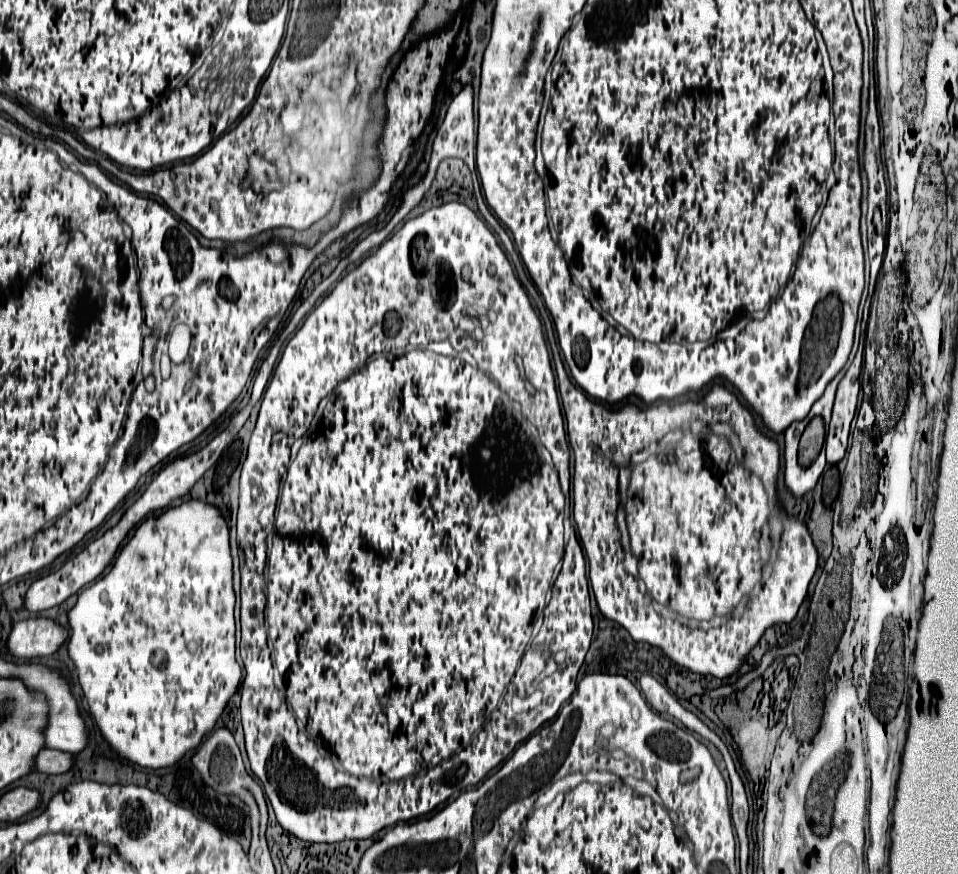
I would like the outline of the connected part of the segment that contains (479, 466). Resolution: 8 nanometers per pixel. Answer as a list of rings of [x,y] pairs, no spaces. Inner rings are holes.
[[[447,202],[447,204],[441,204],[441,206],[435,206],[435,208],[431,208],[431,210],[427,210],[427,212],[423,212],[423,214],[421,214],[421,216],[417,216],[417,218],[411,218],[411,220],[407,220],[407,222],[405,222],[405,224],[403,224],[403,226],[401,226],[401,228],[399,228],[399,230],[397,230],[397,232],[395,232],[395,234],[393,234],[393,236],[391,236],[391,238],[387,238],[387,240],[385,240],[385,242],[383,242],[383,244],[381,244],[381,246],[379,246],[379,248],[377,248],[377,250],[375,250],[375,252],[373,252],[373,254],[371,254],[371,256],[367,256],[367,258],[365,258],[365,260],[363,260],[363,262],[361,262],[361,264],[359,264],[359,266],[357,266],[357,268],[353,268],[353,270],[351,270],[351,272],[347,272],[347,276],[345,276],[345,278],[341,278],[341,280],[339,280],[339,282],[337,282],[337,286],[335,286],[335,288],[333,288],[333,290],[331,290],[331,292],[329,292],[329,294],[327,294],[327,296],[325,296],[325,298],[323,298],[323,302],[321,302],[321,304],[319,304],[319,306],[317,306],[317,308],[315,308],[315,310],[313,310],[313,312],[311,312],[311,314],[309,314],[309,316],[307,316],[307,318],[305,318],[305,322],[303,322],[303,326],[301,326],[301,328],[299,328],[299,330],[297,330],[297,332],[295,332],[295,336],[293,336],[293,338],[291,338],[291,340],[289,340],[289,342],[287,342],[287,346],[285,346],[285,350],[283,350],[283,354],[281,354],[281,360],[279,360],[279,364],[277,364],[277,368],[275,368],[275,372],[273,372],[273,376],[271,376],[271,382],[269,382],[269,384],[267,384],[267,390],[265,390],[265,396],[263,396],[263,404],[261,404],[261,410],[259,410],[259,418],[257,418],[257,426],[255,426],[255,430],[253,430],[253,436],[251,436],[251,442],[249,442],[249,445],[248,445],[248,450],[247,450],[247,455],[246,455],[246,458],[245,458],[245,460],[244,460],[244,462],[243,462],[243,464],[242,464],[242,470],[241,470],[241,475],[240,475],[240,480],[239,480],[239,508],[238,508],[238,513],[237,513],[237,524],[236,524],[236,529],[237,529],[237,544],[239,544],[239,548],[241,548],[241,658],[243,658],[243,666],[245,666],[245,680],[243,680],[243,686],[240,686],[240,688],[239,688],[239,693],[240,693],[240,704],[239,704],[239,712],[240,712],[240,713],[241,713],[241,718],[243,718],[243,731],[244,731],[244,738],[245,738],[245,746],[246,746],[246,751],[247,751],[247,756],[249,756],[249,764],[251,764],[251,770],[253,770],[253,774],[255,774],[255,776],[257,776],[257,778],[259,778],[259,782],[261,782],[261,786],[263,786],[263,790],[265,790],[265,796],[267,796],[267,800],[269,800],[269,802],[271,802],[271,806],[273,806],[273,810],[275,810],[275,818],[277,818],[277,822],[279,822],[279,826],[281,826],[281,828],[283,828],[283,830],[287,830],[287,832],[289,832],[289,834],[293,834],[293,836],[297,836],[297,838],[299,838],[299,840],[305,840],[305,842],[341,842],[341,840],[349,840],[349,838],[371,838],[371,836],[373,836],[373,834],[377,834],[377,832],[379,832],[379,830],[383,830],[383,828],[387,828],[387,827],[391,827],[391,826],[394,826],[394,825],[395,825],[395,824],[397,824],[397,822],[407,822],[407,820],[411,820],[411,818],[417,818],[417,816],[425,816],[425,814],[429,814],[429,812],[431,812],[431,810],[435,810],[435,808],[437,808],[437,806],[439,806],[439,804],[443,804],[443,802],[447,802],[447,800],[449,800],[449,798],[453,798],[453,796],[455,796],[455,794],[459,794],[459,792],[463,792],[463,790],[465,790],[465,788],[469,788],[469,786],[475,786],[475,784],[479,784],[479,782],[481,782],[481,780],[483,780],[483,778],[485,778],[485,776],[487,776],[487,774],[489,774],[489,772],[491,772],[491,770],[493,770],[493,768],[497,768],[497,766],[499,766],[499,764],[501,764],[501,762],[503,762],[503,760],[505,760],[505,758],[507,758],[507,756],[509,756],[509,754],[511,754],[511,752],[513,752],[513,750],[515,750],[515,748],[517,748],[517,744],[519,744],[519,743],[521,743],[521,742],[523,742],[523,741],[525,741],[525,740],[526,740],[526,739],[527,739],[527,738],[529,738],[529,736],[531,736],[531,734],[533,734],[533,732],[535,732],[535,730],[537,730],[537,728],[539,728],[539,726],[543,726],[543,724],[545,724],[545,722],[547,722],[547,720],[551,720],[551,718],[555,718],[555,714],[558,714],[558,712],[559,712],[559,710],[560,710],[560,708],[561,708],[561,707],[562,707],[562,705],[563,705],[563,704],[564,704],[564,703],[565,703],[565,701],[568,701],[568,700],[569,700],[569,699],[570,699],[570,697],[571,697],[571,695],[572,695],[572,694],[573,694],[573,693],[574,693],[574,692],[575,692],[575,690],[576,690],[576,687],[577,687],[577,682],[575,682],[575,678],[577,678],[577,675],[578,675],[578,672],[579,672],[579,670],[580,670],[580,668],[581,668],[581,666],[582,666],[582,664],[583,664],[583,662],[584,662],[584,659],[585,659],[585,656],[586,656],[586,653],[587,653],[587,651],[588,651],[588,650],[589,650],[589,648],[590,648],[590,645],[591,645],[591,640],[592,640],[592,637],[593,637],[593,616],[592,616],[592,614],[591,614],[591,613],[592,613],[592,612],[591,612],[591,606],[590,606],[590,605],[591,605],[591,604],[590,604],[590,598],[589,598],[589,597],[590,597],[590,594],[589,594],[589,579],[588,579],[588,577],[587,577],[587,568],[586,568],[586,560],[585,560],[585,557],[584,557],[584,558],[583,558],[583,557],[582,557],[582,553],[583,553],[583,548],[582,548],[582,546],[565,546],[565,544],[567,544],[567,543],[573,543],[573,542],[574,542],[574,540],[575,540],[575,535],[574,535],[574,532],[573,532],[573,526],[572,526],[572,522],[571,522],[571,520],[570,520],[570,516],[569,516],[569,515],[566,515],[566,517],[565,517],[565,520],[564,520],[564,515],[563,515],[563,508],[565,508],[565,505],[566,505],[566,499],[567,499],[567,498],[568,498],[568,496],[569,496],[569,490],[570,490],[570,478],[571,478],[571,476],[570,476],[570,472],[569,472],[569,444],[568,444],[568,441],[567,441],[567,438],[565,438],[565,428],[563,428],[563,416],[561,416],[561,408],[559,408],[559,396],[558,396],[558,391],[557,391],[557,385],[556,385],[556,380],[555,380],[555,373],[554,373],[554,371],[553,371],[553,370],[551,370],[551,358],[550,358],[550,353],[549,353],[549,350],[548,350],[548,348],[547,348],[547,345],[546,345],[546,342],[545,342],[545,340],[543,340],[543,332],[541,332],[541,322],[539,322],[539,317],[538,317],[538,315],[537,315],[537,314],[536,314],[536,312],[535,312],[535,310],[534,310],[534,308],[533,308],[533,306],[532,306],[532,305],[531,305],[531,303],[530,303],[530,300],[529,300],[529,297],[528,297],[528,295],[527,295],[527,293],[526,293],[526,291],[525,291],[525,289],[524,289],[524,288],[523,288],[523,286],[522,286],[522,284],[521,284],[521,283],[520,283],[520,281],[519,281],[519,280],[517,280],[517,276],[515,276],[515,272],[513,272],[513,268],[511,268],[511,264],[509,264],[509,260],[507,260],[507,256],[505,256],[505,254],[503,254],[503,250],[501,250],[501,248],[499,248],[499,244],[497,244],[497,240],[495,240],[495,236],[493,236],[493,234],[491,234],[491,230],[489,230],[489,228],[487,228],[487,226],[485,226],[485,222],[483,222],[483,220],[481,220],[481,218],[479,218],[479,216],[477,216],[477,214],[475,214],[475,212],[473,212],[473,210],[471,210],[471,208],[467,208],[467,206],[465,206],[465,204],[461,204],[461,202]],[[435,280],[441,280],[441,288],[445,288],[445,292],[449,292],[449,286],[457,286],[457,302],[455,302],[455,300],[453,300],[453,304],[451,304],[451,306],[449,306],[449,300],[441,300],[441,302],[445,302],[445,304],[441,304],[441,306],[437,306],[437,304],[435,304],[435,300],[433,300],[433,302],[431,302],[431,284],[433,284],[433,282],[435,282]],[[321,398],[327,398],[327,400],[329,400],[329,402],[327,402],[327,406],[325,406],[325,410],[323,410],[323,414],[321,414],[321,418],[319,418],[319,420],[315,420],[315,416],[313,416],[313,422],[311,422],[311,426],[309,426],[309,430],[307,430],[307,432],[305,432],[305,434],[303,434],[303,446],[301,446],[301,448],[299,448],[299,454],[297,454],[297,458],[295,458],[295,459],[294,459],[294,460],[293,460],[293,461],[291,461],[291,463],[290,463],[290,464],[289,464],[289,444],[291,444],[291,432],[289,432],[289,430],[291,430],[291,424],[289,424],[289,420],[287,420],[287,416],[289,416],[289,414],[291,414],[291,410],[313,410],[313,414],[315,414],[315,412],[317,412],[317,406],[319,406],[319,402],[321,402]],[[273,530],[275,530],[275,542],[273,542],[273,558],[271,558],[271,560],[269,560],[269,568],[267,568],[267,576],[265,576],[265,574],[263,574],[263,570],[265,570],[265,562],[267,562],[267,552],[265,552],[265,550],[267,550],[267,536],[269,536],[269,534],[271,534],[271,532],[273,532]],[[560,562],[561,562],[561,574],[557,574],[557,582],[553,582],[553,578],[555,578],[555,568],[557,568],[557,565],[558,565],[558,564],[559,564],[559,563],[560,563]],[[271,654],[277,654],[277,658],[279,658],[279,662],[277,662],[277,668],[279,668],[279,672],[281,672],[281,676],[283,676],[283,678],[285,678],[285,680],[283,680],[283,686],[285,686],[285,692],[281,692],[281,690],[279,690],[279,688],[277,688],[277,686],[275,686],[275,682],[273,682],[273,660],[271,660]]]

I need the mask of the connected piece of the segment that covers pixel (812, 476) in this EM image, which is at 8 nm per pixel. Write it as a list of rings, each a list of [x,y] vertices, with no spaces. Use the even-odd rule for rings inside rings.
[[[795,422],[793,426],[789,426],[789,430],[785,430],[785,438],[787,438],[787,444],[785,444],[785,488],[795,498],[801,498],[809,490],[813,490],[819,476],[823,474],[823,468],[825,468],[825,452],[809,468],[799,466],[799,462],[797,462],[797,444],[805,430],[805,424],[807,422]]]

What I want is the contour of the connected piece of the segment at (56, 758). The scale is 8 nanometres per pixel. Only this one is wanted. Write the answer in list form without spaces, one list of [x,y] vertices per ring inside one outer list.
[[[43,748],[35,758],[35,768],[45,774],[63,774],[71,768],[71,764],[73,764],[73,754],[61,750]]]

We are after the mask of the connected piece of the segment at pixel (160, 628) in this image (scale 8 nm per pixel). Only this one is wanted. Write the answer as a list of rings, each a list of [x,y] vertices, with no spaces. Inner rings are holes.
[[[187,500],[181,506],[175,506],[173,510],[167,508],[167,512],[153,516],[149,520],[143,520],[137,528],[133,538],[123,546],[119,560],[113,564],[109,574],[101,578],[97,584],[93,584],[89,590],[83,590],[75,602],[75,606],[67,612],[69,618],[69,638],[67,638],[67,652],[71,662],[77,668],[77,678],[81,684],[81,690],[87,698],[91,716],[103,736],[103,740],[125,760],[139,764],[143,768],[169,768],[177,764],[189,750],[195,750],[203,738],[215,728],[217,720],[221,718],[227,702],[235,696],[239,680],[241,680],[241,668],[235,658],[236,651],[236,625],[234,618],[235,593],[233,590],[233,556],[231,556],[231,540],[229,540],[229,526],[223,516],[223,512],[205,502],[205,500]]]

